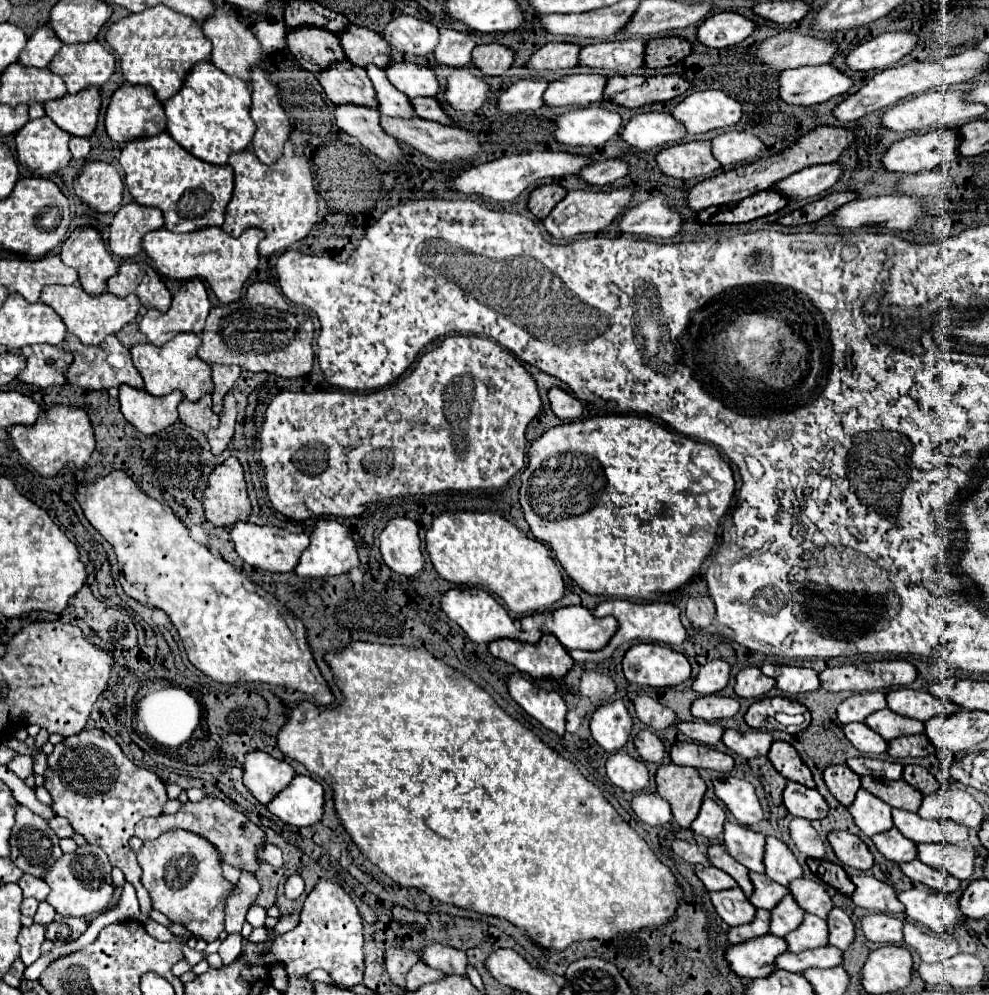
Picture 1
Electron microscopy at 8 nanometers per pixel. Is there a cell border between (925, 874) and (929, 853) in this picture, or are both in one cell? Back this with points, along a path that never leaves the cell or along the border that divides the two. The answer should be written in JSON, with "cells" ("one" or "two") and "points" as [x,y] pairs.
{"cells":"two","points":[[917,859],[933,868],[940,868],[945,870],[945,872],[950,872],[957,880],[964,883]]}

